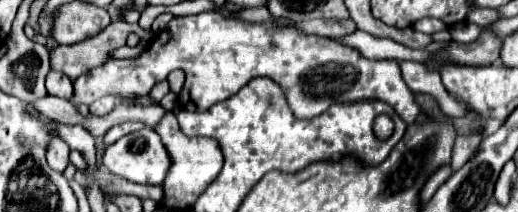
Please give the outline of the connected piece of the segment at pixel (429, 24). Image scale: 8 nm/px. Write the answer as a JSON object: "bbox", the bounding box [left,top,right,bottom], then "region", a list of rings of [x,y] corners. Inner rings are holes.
{"bbox":[414,17,446,35],"region":[[[432,17],[420,19],[420,21],[414,25],[414,29],[422,31],[422,33],[428,33],[428,35],[432,35],[432,33],[436,33],[436,31],[442,31],[444,27],[446,27],[446,25],[444,25],[442,21],[436,21],[436,19],[432,19]]]}

